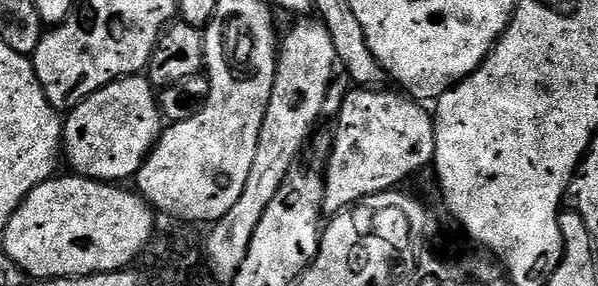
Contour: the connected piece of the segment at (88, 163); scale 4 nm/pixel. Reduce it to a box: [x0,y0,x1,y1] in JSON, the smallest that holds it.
[61,74,165,182]

